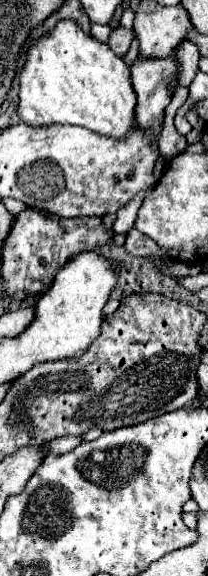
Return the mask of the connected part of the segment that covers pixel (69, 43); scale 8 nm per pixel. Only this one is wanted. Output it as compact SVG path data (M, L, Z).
M62 19L52 31L40 35L40 39L28 49L26 63L20 71L20 103L18 115L28 125L48 125L48 123L68 123L80 125L94 133L122 139L134 125L136 93L130 83L130 67L102 41L84 33L72 19Z

